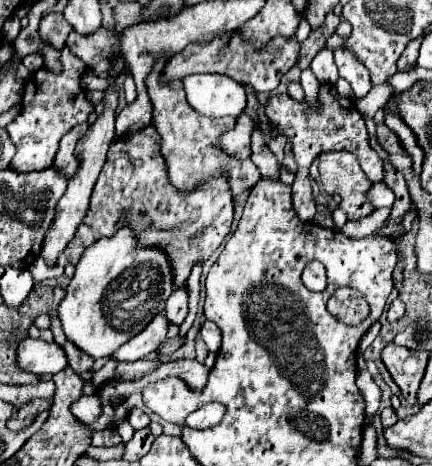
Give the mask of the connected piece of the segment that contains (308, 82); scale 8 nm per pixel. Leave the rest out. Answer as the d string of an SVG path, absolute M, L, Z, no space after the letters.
M304 69L302 71L302 77L300 77L300 83L304 87L304 93L306 93L306 103L314 109L320 109L320 101L318 101L318 91L320 91L320 81L312 75L310 69Z

